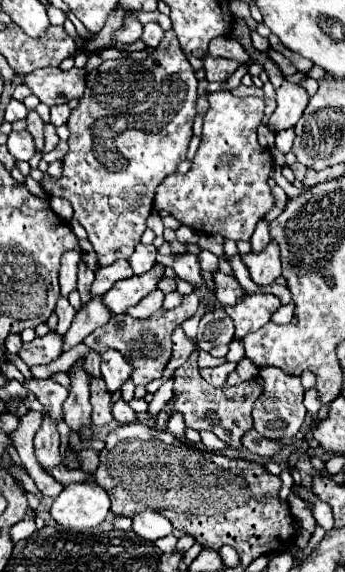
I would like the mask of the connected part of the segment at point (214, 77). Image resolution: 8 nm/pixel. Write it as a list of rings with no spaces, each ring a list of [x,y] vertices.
[[[207,55],[203,59],[203,67],[205,67],[207,81],[225,83],[229,79],[229,75],[232,75],[233,71],[239,67],[239,63],[237,61],[231,61],[231,59],[217,59],[217,57]]]

